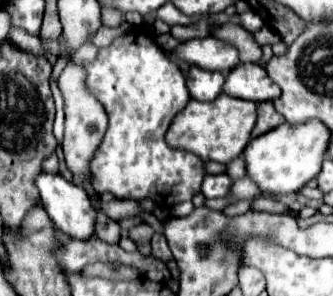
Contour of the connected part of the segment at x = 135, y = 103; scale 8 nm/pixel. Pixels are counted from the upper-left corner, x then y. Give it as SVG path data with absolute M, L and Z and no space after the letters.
M130 29L128 33L116 37L108 47L98 49L98 55L94 61L84 63L86 71L86 89L102 103L104 111L108 113L108 133L104 135L104 141L96 155L90 161L92 169L92 185L98 193L112 193L118 199L152 199L158 207L172 207L182 201L190 201L196 191L200 191L200 183L204 179L202 161L182 149L172 149L164 135L168 131L170 121L174 115L190 101L190 93L186 87L186 79L178 65L174 65L166 53L158 47L152 35Z

